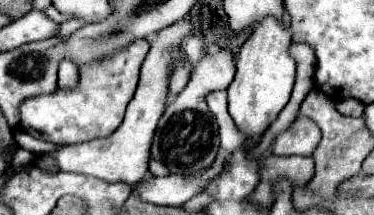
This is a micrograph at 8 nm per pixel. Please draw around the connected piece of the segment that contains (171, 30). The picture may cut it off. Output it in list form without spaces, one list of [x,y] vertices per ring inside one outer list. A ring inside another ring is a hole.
[[[178,21],[170,27],[164,27],[162,31],[158,31],[156,39],[152,41],[152,47],[146,55],[146,61],[141,66],[138,89],[134,99],[128,103],[126,109],[126,117],[122,121],[122,125],[108,137],[104,139],[92,139],[88,143],[78,143],[78,145],[68,145],[62,147],[60,151],[54,151],[52,155],[58,161],[58,167],[62,171],[72,171],[72,173],[80,173],[80,175],[92,175],[98,177],[102,181],[122,181],[128,185],[134,185],[136,181],[142,181],[142,177],[146,177],[148,173],[148,161],[150,161],[150,143],[152,143],[152,135],[154,129],[158,125],[158,119],[162,117],[164,105],[166,105],[166,93],[168,93],[168,49],[172,45],[180,45],[182,37],[192,33],[192,21]]]

